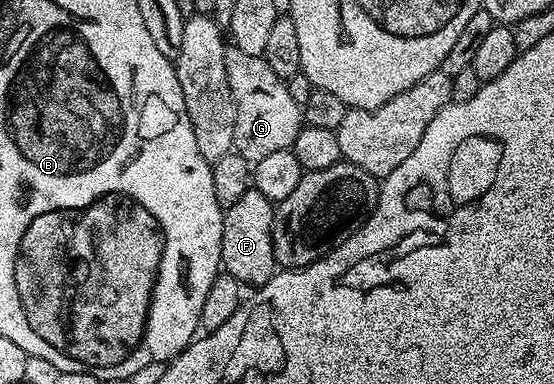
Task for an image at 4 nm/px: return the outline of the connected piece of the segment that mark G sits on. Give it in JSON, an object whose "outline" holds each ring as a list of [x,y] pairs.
{"outline":[[[233,45],[226,48],[226,72],[230,92],[234,98],[234,116],[236,117],[234,151],[248,160],[257,161],[260,157],[268,157],[268,153],[293,148],[304,124],[301,106],[296,101],[292,101],[286,88],[286,80],[276,77],[276,73],[272,73],[272,65],[268,65],[268,61],[262,56],[244,53],[244,49]]]}

